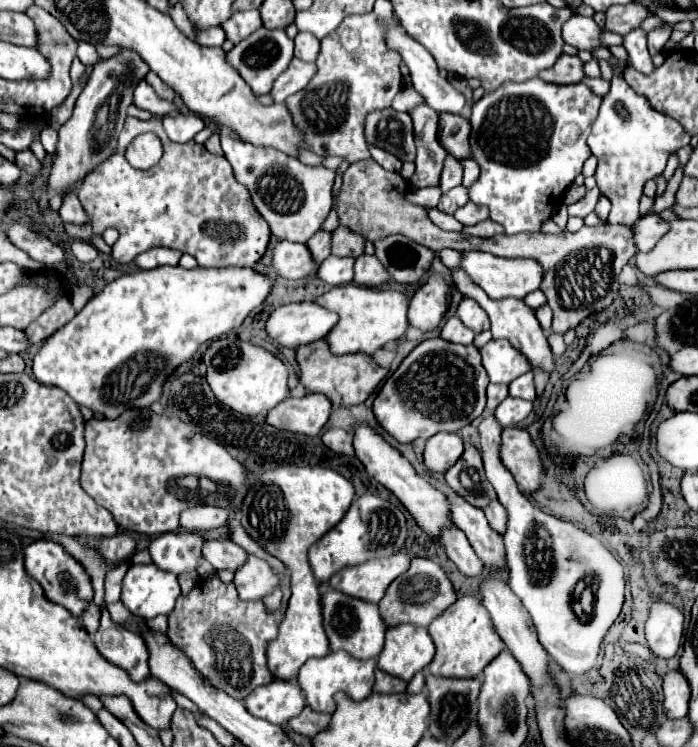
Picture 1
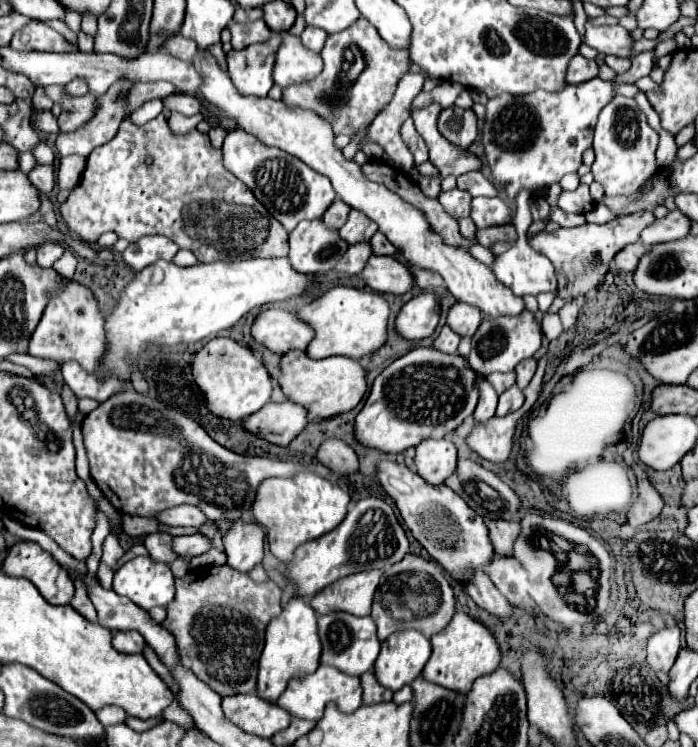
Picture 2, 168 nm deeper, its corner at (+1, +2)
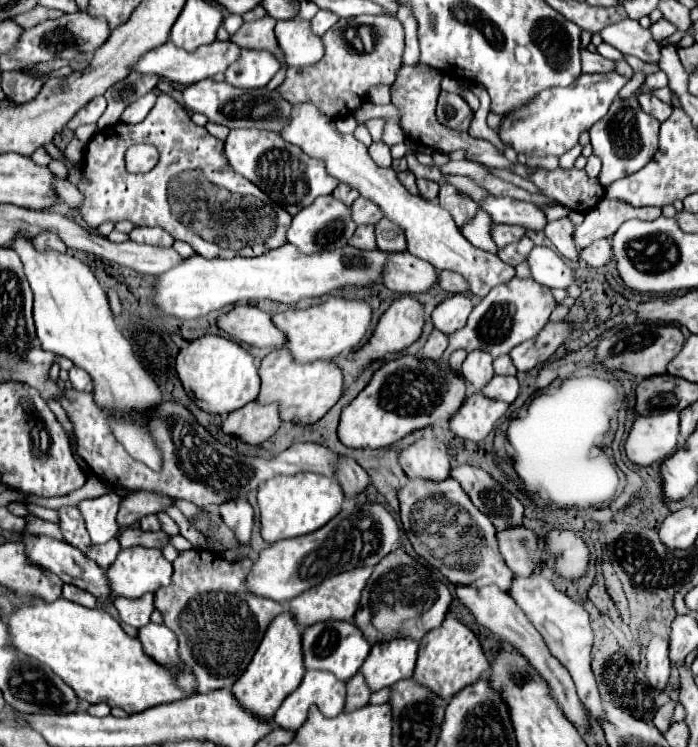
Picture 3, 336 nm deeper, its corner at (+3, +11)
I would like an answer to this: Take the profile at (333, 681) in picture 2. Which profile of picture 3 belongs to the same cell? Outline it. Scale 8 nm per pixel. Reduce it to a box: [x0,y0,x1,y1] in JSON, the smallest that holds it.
[273,672,347,730]

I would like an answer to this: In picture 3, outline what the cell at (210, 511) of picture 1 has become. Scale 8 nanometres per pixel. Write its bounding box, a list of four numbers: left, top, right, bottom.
[117,492,175,528]

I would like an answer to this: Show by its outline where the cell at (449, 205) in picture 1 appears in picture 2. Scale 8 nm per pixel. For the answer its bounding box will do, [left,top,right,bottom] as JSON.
[437,187,471,219]

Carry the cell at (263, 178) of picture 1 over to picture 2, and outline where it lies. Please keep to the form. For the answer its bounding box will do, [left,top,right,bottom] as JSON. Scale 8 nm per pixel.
[223,129,335,231]

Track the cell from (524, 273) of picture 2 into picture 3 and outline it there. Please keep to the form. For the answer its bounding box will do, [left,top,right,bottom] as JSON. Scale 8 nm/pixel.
[525,246,575,288]

